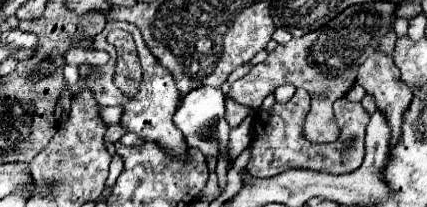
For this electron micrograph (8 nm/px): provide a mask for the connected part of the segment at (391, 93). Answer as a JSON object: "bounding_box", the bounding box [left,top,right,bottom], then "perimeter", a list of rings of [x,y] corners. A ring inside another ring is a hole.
{"bounding_box":[357,48,411,146],"perimeter":[[[379,48],[359,66],[357,84],[365,88],[365,92],[375,96],[375,102],[387,120],[391,122],[391,146],[399,140],[399,122],[403,120],[403,110],[411,104],[411,88],[399,78],[399,68],[393,64],[391,56],[381,52]]]}

